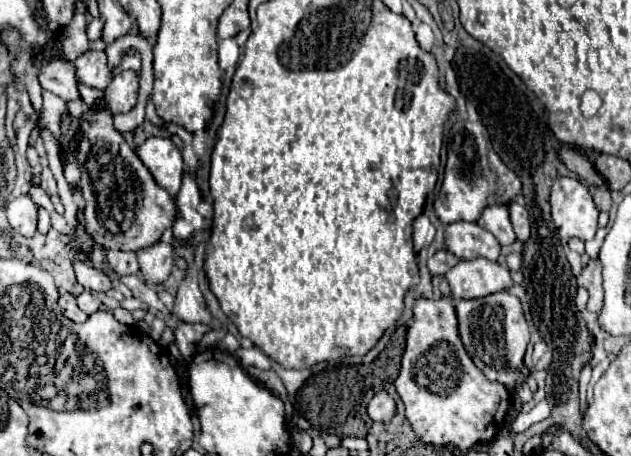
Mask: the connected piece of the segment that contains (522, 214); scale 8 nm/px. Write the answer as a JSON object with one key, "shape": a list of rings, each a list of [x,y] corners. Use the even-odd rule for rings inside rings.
{"shape":[[[512,202],[508,206],[508,210],[510,210],[510,220],[512,220],[512,226],[514,226],[514,232],[516,232],[518,240],[526,242],[528,236],[530,236],[530,226],[532,226],[528,210],[524,206],[520,206],[518,202]]]}

